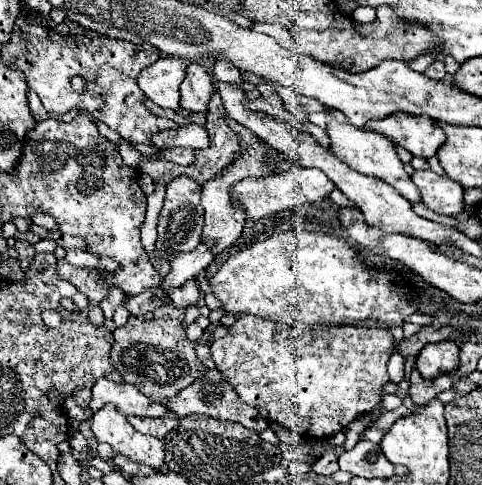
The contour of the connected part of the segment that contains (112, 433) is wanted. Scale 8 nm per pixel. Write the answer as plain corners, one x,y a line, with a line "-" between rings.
104,406
92,416
92,432
98,442
110,444
118,454
128,456
132,462
152,468
164,464
164,442
134,430
116,406

